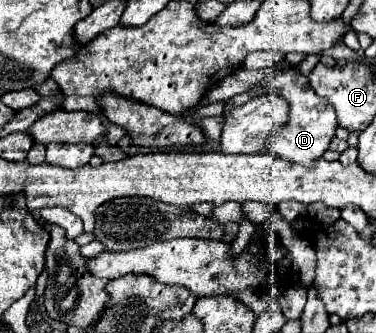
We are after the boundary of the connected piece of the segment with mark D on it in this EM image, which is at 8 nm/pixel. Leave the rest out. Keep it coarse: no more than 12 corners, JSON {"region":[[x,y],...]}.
{"region":[[289,64],[255,88],[287,98],[287,126],[265,152],[315,164],[337,116],[308,77]]}

